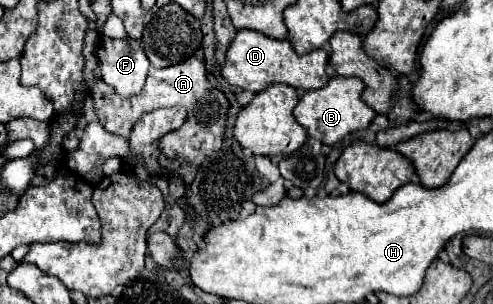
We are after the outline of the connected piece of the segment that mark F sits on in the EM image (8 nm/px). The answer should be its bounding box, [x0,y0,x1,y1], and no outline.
[96,38,150,98]

